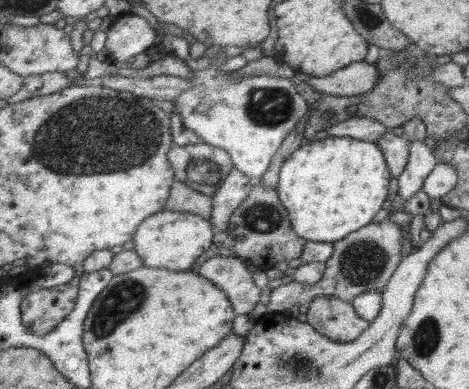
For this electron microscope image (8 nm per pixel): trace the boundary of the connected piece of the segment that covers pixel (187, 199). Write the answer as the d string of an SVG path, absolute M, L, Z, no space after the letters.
M175 179L174 184L170 186L170 196L168 196L168 202L164 204L163 210L189 212L210 221L212 197L192 190Z

